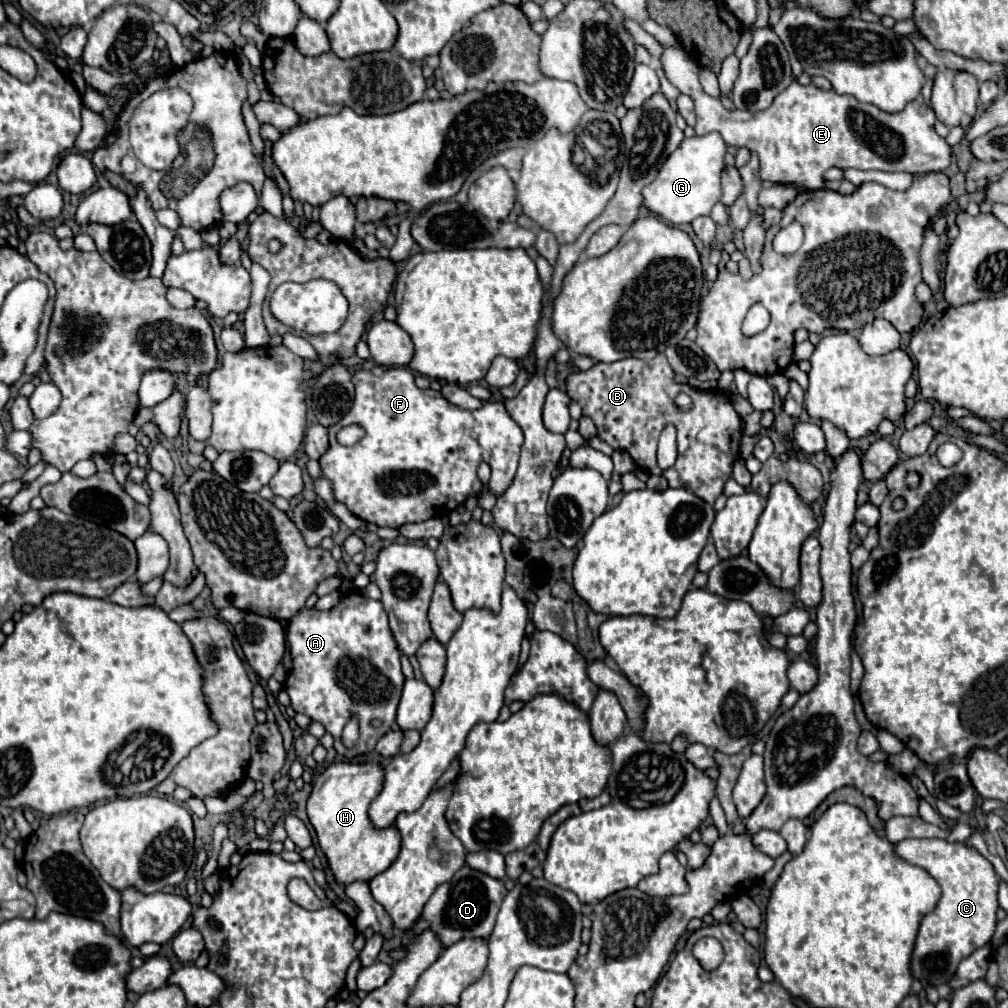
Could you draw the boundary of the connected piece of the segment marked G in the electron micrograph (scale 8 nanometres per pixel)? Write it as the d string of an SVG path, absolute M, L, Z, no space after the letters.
M717 132L685 138L679 148L665 160L657 178L641 190L643 206L673 226L691 224L699 216L709 216L711 208L721 198L719 176L725 168L725 152L727 146L721 136L717 136Z

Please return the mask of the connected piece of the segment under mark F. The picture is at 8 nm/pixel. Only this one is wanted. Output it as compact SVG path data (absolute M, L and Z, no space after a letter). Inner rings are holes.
M387 368L381 376L373 376L369 370L357 370L353 374L353 384L353 408L329 428L329 450L319 458L319 466L321 476L333 484L335 500L345 504L347 510L363 522L401 528L403 524L425 522L449 514L469 496L481 496L483 484L477 478L477 464L481 460L491 466L491 480L487 484L491 494L501 496L513 484L523 432L509 416L503 402L485 402L479 410L457 408L447 402L441 392L431 388L419 390L413 372L407 368ZM347 424L359 424L365 430L365 436L353 446L341 446L335 440L335 434Z

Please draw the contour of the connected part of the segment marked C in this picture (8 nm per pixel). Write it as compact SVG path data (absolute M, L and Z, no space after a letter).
M941 838L901 840L895 844L895 854L901 860L929 872L943 890L935 910L925 914L919 924L915 948L911 954L911 976L931 986L949 984L957 972L959 962L973 950L985 946L995 932L999 876L995 874L991 862L985 860L975 848L959 842L951 844Z

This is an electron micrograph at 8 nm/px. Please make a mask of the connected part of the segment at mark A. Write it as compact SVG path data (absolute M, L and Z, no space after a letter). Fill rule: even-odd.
M353 592L343 596L331 610L301 610L289 620L287 646L293 668L285 680L285 690L293 710L325 726L335 738L339 758L353 760L369 754L377 740L391 730L405 682L397 642L389 630L383 604L369 598L365 600L363 594ZM351 716L359 722L359 742L349 750L341 744L341 730ZM375 720L379 720L381 726L375 726Z

